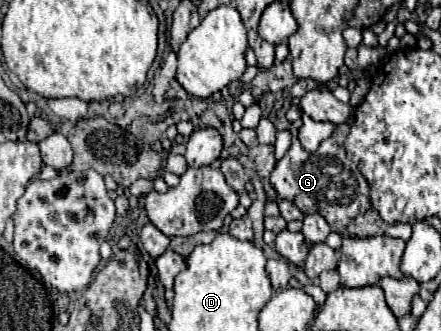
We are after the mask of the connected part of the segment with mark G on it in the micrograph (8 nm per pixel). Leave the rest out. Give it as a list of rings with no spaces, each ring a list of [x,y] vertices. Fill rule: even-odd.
[[[302,120],[292,122],[292,146],[286,152],[286,156],[276,162],[276,168],[272,170],[270,182],[280,198],[286,198],[294,202],[304,214],[318,212],[326,218],[332,232],[338,232],[340,236],[378,236],[378,234],[392,234],[400,236],[400,230],[406,226],[390,226],[386,224],[380,214],[370,206],[370,186],[356,164],[352,164],[346,158],[344,152],[344,138],[350,130],[348,124],[336,126],[332,136],[320,144],[316,152],[306,152],[298,142],[298,128],[302,126]]]

